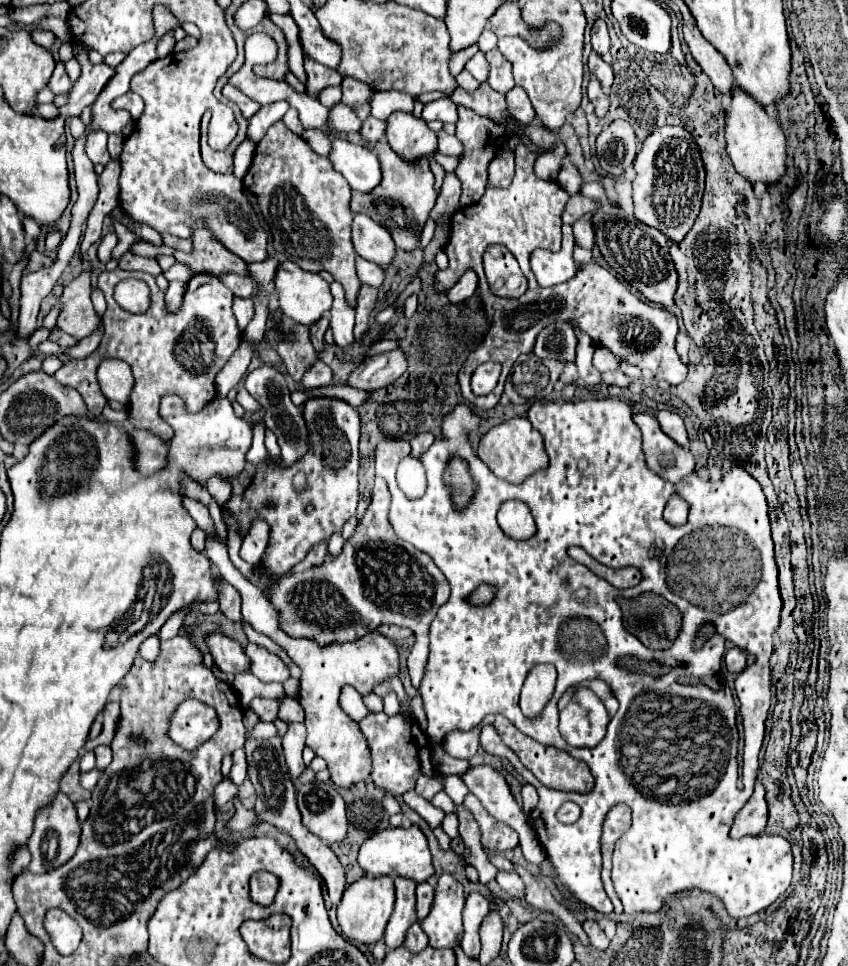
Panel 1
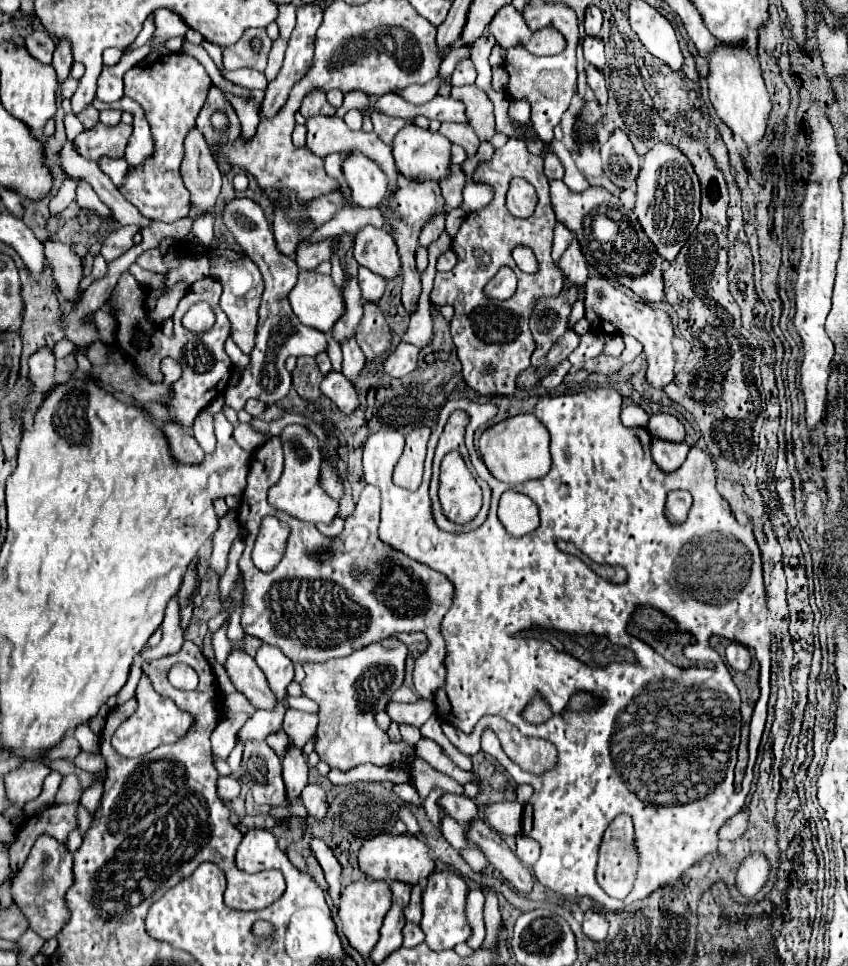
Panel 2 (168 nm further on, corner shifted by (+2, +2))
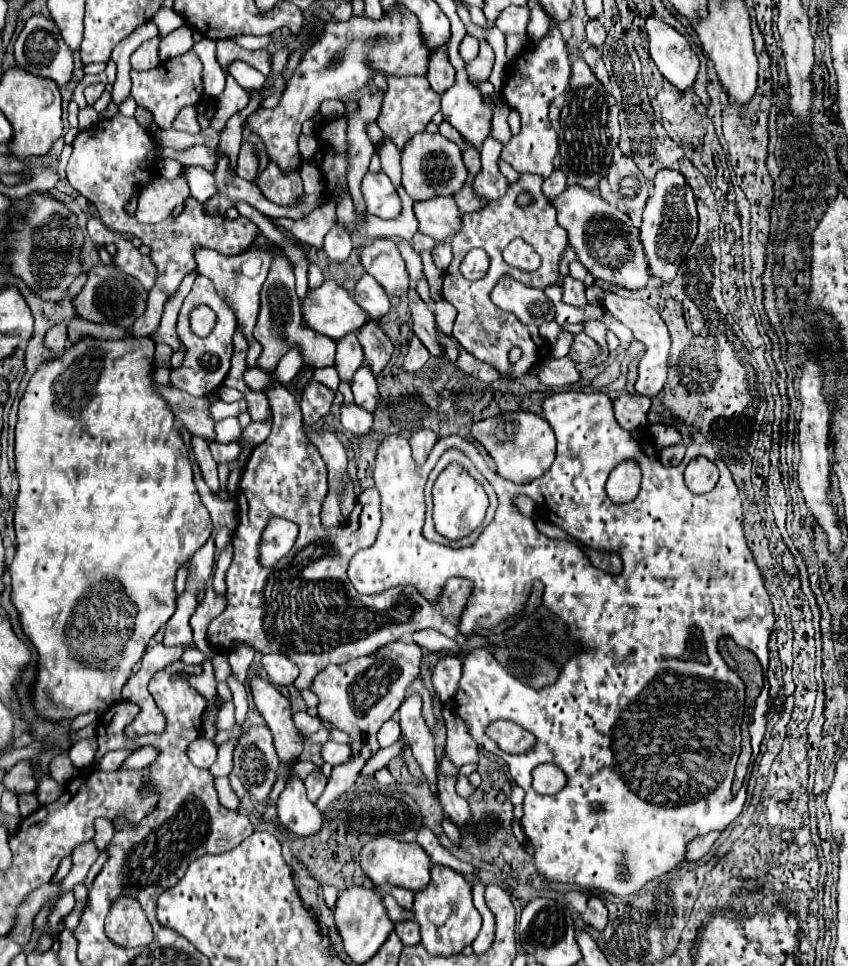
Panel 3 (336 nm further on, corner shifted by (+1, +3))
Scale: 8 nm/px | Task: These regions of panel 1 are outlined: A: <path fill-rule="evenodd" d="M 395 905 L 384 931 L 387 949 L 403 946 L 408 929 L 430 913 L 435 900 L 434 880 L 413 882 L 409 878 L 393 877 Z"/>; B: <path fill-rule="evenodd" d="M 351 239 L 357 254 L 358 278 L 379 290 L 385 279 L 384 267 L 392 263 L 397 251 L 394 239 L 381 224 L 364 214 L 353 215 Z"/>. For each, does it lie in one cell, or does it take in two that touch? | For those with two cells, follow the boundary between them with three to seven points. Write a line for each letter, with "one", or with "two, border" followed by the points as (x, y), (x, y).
A: two, border (417, 883), (414, 890), (414, 908), (417, 920)
B: two, border (357, 256), (360, 255), (383, 268)

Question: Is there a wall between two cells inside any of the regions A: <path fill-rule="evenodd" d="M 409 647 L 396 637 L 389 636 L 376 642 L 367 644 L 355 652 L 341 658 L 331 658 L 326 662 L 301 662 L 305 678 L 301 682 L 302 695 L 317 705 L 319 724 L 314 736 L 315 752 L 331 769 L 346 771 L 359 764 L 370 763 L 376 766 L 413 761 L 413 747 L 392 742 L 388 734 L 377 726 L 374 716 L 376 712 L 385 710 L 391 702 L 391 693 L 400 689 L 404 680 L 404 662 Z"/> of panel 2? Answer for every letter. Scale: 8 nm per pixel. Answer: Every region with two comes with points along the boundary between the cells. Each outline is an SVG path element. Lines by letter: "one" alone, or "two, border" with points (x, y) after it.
A: one

